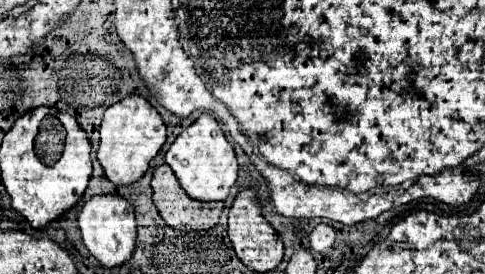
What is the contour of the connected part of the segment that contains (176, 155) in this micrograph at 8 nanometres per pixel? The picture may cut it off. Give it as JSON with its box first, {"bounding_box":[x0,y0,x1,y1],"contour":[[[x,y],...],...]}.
{"bounding_box":[166,114,238,202],"contour":[[[202,114],[194,124],[190,124],[174,140],[174,144],[166,152],[166,164],[172,168],[172,172],[180,180],[186,194],[200,202],[226,200],[238,176],[238,162],[236,162],[234,148],[222,134],[220,124],[208,114]]]}

